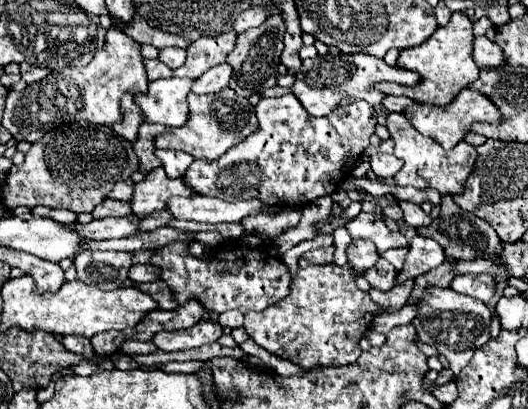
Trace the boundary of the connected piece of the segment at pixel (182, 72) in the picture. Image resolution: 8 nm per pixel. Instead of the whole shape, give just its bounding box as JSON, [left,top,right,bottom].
[175,33,237,79]

